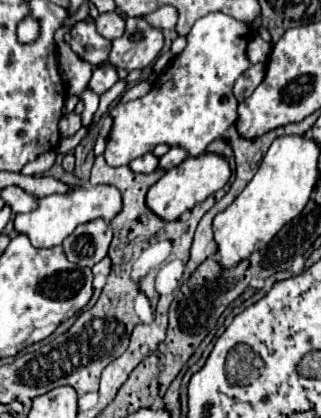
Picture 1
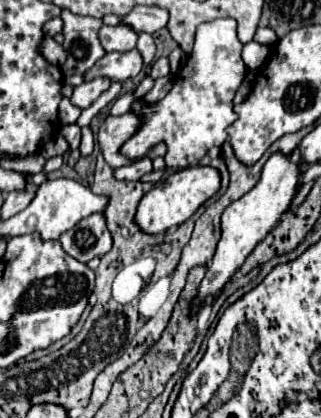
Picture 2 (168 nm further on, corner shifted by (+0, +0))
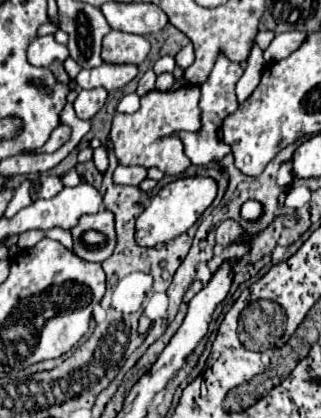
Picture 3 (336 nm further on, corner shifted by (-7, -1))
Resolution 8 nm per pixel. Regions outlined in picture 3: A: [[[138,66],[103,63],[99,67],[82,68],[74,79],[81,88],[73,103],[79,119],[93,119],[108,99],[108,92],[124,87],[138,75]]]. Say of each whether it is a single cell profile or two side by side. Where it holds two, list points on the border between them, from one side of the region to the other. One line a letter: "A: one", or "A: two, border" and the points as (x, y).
A: two, border (81, 90), (101, 86), (107, 92)

